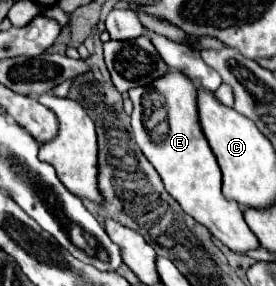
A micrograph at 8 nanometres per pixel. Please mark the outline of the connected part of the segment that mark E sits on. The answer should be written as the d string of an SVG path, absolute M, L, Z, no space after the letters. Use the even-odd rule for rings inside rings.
M168 68L168 72L154 80L152 84L128 90L130 100L134 102L132 134L138 148L158 170L168 194L174 196L182 210L194 216L196 222L204 224L232 252L246 254L250 250L260 248L260 242L248 228L242 208L232 200L226 200L220 192L222 186L220 166L200 128L196 104L198 88L200 88L198 80L184 76L184 72L176 68ZM144 116L152 116L150 122L146 122Z

